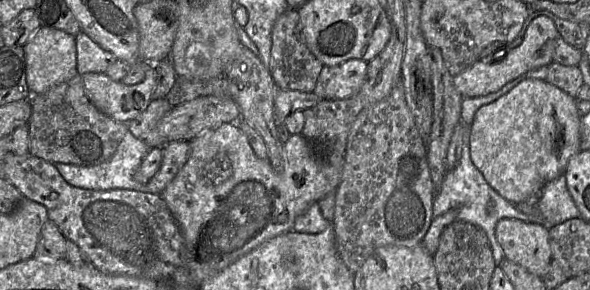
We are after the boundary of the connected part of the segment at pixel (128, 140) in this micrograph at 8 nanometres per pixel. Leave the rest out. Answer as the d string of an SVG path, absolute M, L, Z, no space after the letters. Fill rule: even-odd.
M129 131L121 140L114 155L107 161L95 166L80 166L67 163L57 163L56 168L67 183L74 187L106 191L113 189L126 189L140 192L150 192L147 184L139 183L134 176L144 157L151 148L141 139Z

